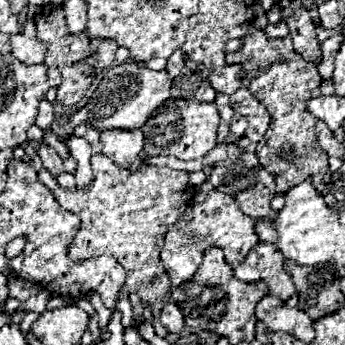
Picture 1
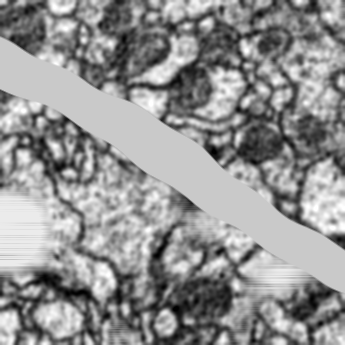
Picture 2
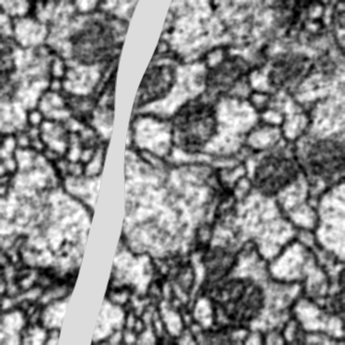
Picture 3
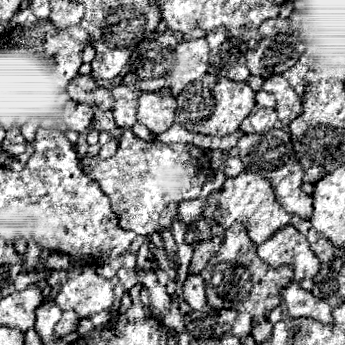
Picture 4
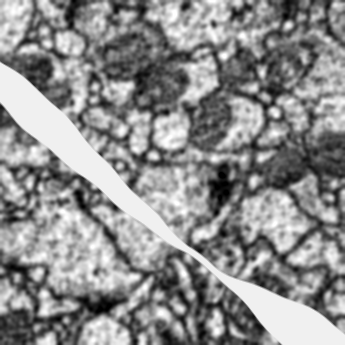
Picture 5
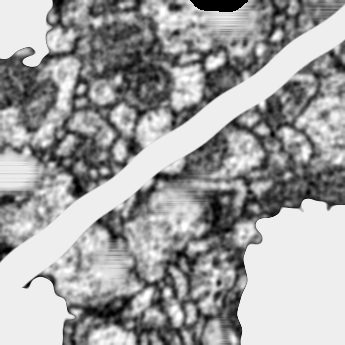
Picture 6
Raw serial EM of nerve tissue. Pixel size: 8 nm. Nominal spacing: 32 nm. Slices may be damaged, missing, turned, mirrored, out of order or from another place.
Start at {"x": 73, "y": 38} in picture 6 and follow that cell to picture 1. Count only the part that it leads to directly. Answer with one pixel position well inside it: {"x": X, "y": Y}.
{"x": 33, "y": 52}

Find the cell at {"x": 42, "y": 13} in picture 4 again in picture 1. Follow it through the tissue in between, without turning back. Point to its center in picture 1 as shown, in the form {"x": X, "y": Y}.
{"x": 1, "y": 42}

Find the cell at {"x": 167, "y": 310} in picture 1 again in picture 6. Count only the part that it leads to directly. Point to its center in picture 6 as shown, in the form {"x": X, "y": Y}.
{"x": 214, "y": 338}

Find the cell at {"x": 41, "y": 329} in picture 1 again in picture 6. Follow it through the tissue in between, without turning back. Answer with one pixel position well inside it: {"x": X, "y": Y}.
{"x": 109, "y": 342}

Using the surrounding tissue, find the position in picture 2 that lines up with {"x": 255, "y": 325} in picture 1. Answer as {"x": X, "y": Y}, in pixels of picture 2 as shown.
{"x": 254, "y": 322}

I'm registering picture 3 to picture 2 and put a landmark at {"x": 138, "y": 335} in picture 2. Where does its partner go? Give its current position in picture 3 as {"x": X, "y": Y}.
{"x": 179, "y": 319}

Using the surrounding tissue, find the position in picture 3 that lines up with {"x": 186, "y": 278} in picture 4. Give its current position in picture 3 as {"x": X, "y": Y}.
{"x": 198, "y": 299}

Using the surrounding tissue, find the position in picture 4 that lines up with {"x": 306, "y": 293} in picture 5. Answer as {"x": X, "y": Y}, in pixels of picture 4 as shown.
{"x": 272, "y": 291}

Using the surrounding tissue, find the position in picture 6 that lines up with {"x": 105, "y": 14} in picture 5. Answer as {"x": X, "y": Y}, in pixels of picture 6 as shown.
{"x": 94, "y": 5}

